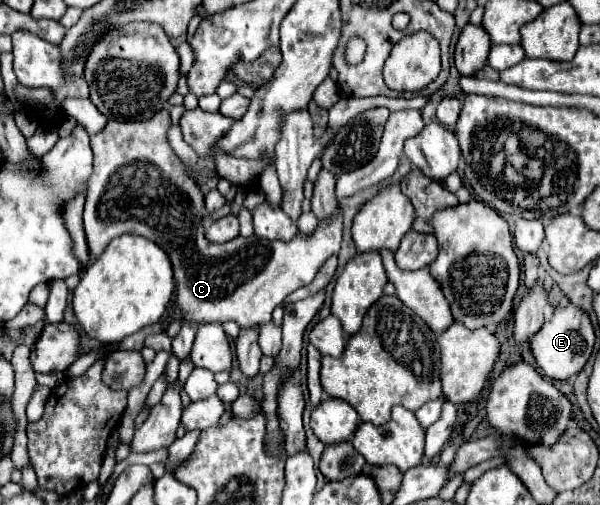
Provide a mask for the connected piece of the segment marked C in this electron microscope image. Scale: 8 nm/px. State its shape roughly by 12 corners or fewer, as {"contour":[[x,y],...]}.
{"contour":[[169,111],[93,135],[91,259],[137,233],[173,263],[183,319],[265,325],[337,255],[311,235],[207,243]]}

